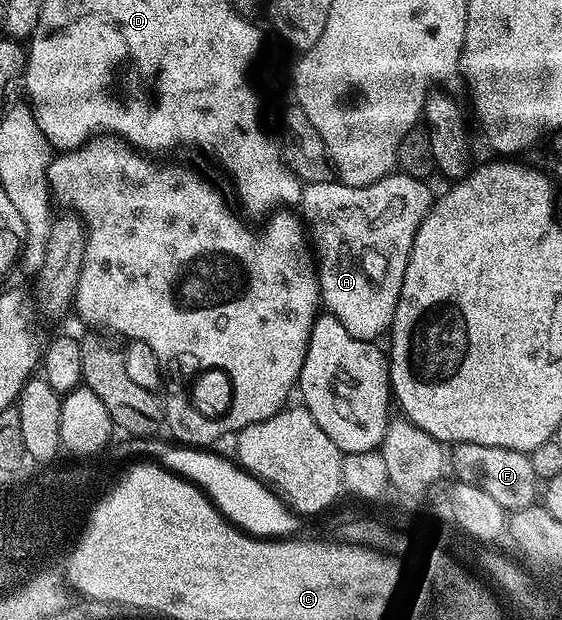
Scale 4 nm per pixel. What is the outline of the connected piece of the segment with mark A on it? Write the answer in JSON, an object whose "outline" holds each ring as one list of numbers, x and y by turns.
{"outline":[[395,172,367,186,346,186,343,182,331,180,303,189,300,214,316,255,321,305,336,316,336,320,340,320,354,338,374,342,381,334,383,337,394,322,394,309,412,244,422,221,436,201,435,195,430,195,426,186,429,185,423,179]]}

